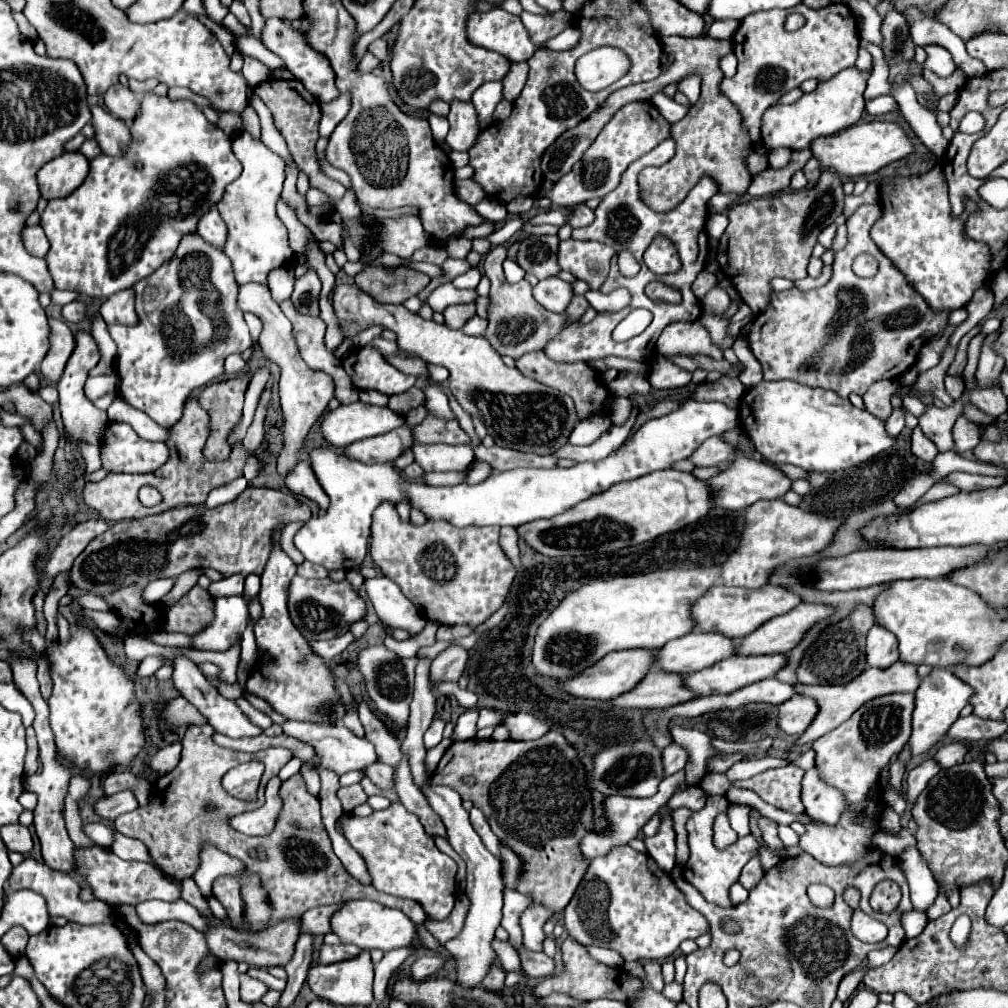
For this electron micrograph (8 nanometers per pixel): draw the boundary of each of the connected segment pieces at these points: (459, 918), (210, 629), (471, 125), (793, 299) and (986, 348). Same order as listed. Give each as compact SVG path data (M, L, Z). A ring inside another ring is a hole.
M458 895L456 905L454 905L454 911L450 913L448 919L444 919L444 921L432 921L432 919L428 919L428 921L424 921L424 927L426 927L440 943L446 943L446 941L454 939L454 937L462 931L464 919L466 919L466 915L468 915L468 907L470 907L468 897L466 897L466 895Z
M218 597L214 599L216 617L214 621L194 635L194 647L206 651L226 651L244 633L248 621L248 607L244 597Z
M472 101L450 103L448 121L450 121L450 131L446 135L446 143L454 151L468 151L470 147L474 147L474 141L478 141L478 135L482 131L474 103Z
M874 203L874 205L858 207L856 213L848 219L846 223L848 245L836 253L834 275L824 287L806 293L796 287L790 291L772 293L772 301L770 301L770 309L774 309L772 319L764 321L764 325L760 325L758 319L758 323L746 335L752 353L756 355L756 359L764 369L766 381L790 379L796 383L804 383L808 387L832 389L840 397L848 397L850 393L864 395L874 381L890 377L896 367L900 367L900 375L902 371L910 369L916 363L920 347L926 341L930 341L934 335L944 331L950 311L930 311L930 305L922 301L918 291L914 291L910 283L906 283L906 277L898 271L898 267L894 267L894 263L890 263L890 259L886 259L882 251L876 247L876 243L870 239L870 227L880 215L882 209L878 207L878 203ZM860 253L870 253L880 263L878 273L870 279L862 279L852 271L852 261Z
M988 335L984 345L982 345L982 355L980 355L980 363L976 369L976 383L980 387L992 387L998 385L998 375L1004 369L1004 359L990 347L994 343L994 335Z

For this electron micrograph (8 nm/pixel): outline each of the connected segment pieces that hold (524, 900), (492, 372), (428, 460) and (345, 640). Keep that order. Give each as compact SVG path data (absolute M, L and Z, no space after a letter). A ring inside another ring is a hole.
M504 889L504 917L502 917L502 927L510 933L510 943L514 947L522 945L522 935L520 935L520 925L518 919L526 907L530 907L532 895L522 895L514 889Z
M338 283L334 287L332 307L344 333L344 341L334 351L338 359L344 359L354 349L352 339L360 331L372 325L380 325L396 333L396 343L402 353L412 353L416 357L422 357L426 363L442 365L450 371L450 393L456 397L466 413L482 419L498 447L552 455L554 449L568 443L568 437L578 423L574 401L558 389L546 387L534 379L524 377L518 369L506 367L502 357L492 349L486 337L470 337L462 331L454 331L446 325L422 319L418 313L408 311L404 305L378 303L350 283Z
M414 445L416 463L428 471L466 471L474 453L466 445Z
M346 633L342 637L334 637L330 641L310 641L310 649L320 655L324 661L330 661L332 657L336 657L338 653L342 653L350 643L354 641L352 633Z

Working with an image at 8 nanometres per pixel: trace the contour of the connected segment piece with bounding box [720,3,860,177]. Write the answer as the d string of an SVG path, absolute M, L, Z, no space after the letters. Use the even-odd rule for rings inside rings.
M832 3L824 9L808 9L798 5L792 9L806 17L806 25L794 33L786 31L784 19L786 11L758 11L742 19L738 31L734 33L734 53L738 57L738 71L734 77L724 77L720 91L738 107L742 113L742 123L750 135L750 151L746 155L746 167L750 175L758 175L768 165L768 157L756 151L760 139L760 117L772 107L784 93L800 87L802 81L812 77L832 77L844 67L852 67L856 61L856 51L860 43L856 15L844 3Z

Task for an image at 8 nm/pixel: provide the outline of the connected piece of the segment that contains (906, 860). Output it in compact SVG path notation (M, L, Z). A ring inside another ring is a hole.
M916 847L904 849L902 855L898 855L898 865L906 871L906 879L910 885L910 899L914 903L914 909L926 911L938 897L938 883L934 875L930 875L930 869L926 863L922 863L922 855L918 855Z

